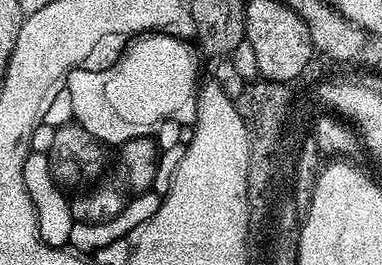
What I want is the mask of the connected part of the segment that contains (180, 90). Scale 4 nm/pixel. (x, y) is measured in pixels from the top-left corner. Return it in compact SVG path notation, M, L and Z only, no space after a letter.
M176 36L169 39L155 37L132 47L132 50L128 51L130 55L126 57L126 61L114 67L112 71L96 73L96 75L81 71L68 74L64 80L64 87L71 94L75 122L101 144L108 143L114 147L120 147L128 140L145 136L157 128L161 121L177 116L178 111L183 108L188 115L195 114L198 99L198 84L196 85L198 61L186 45L188 44L185 40Z

